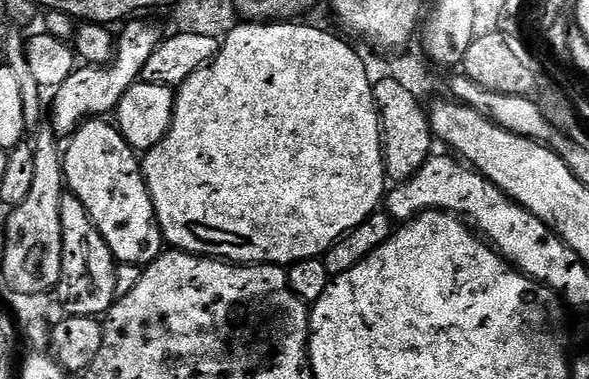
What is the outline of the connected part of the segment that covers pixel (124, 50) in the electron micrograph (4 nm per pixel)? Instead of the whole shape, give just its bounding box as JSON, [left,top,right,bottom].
[48,16,164,136]

